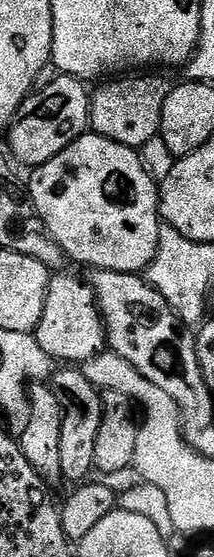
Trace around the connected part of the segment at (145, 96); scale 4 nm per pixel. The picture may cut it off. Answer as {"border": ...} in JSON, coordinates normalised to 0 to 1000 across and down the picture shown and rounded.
{"border":[[[701,133],[533,140],[509,147],[463,149],[435,160],[421,176],[421,230],[439,239],[486,248],[523,248],[523,255],[561,255],[631,269],[659,269],[706,248],[743,242],[766,183],[804,151],[757,136],[682,135]]]}

